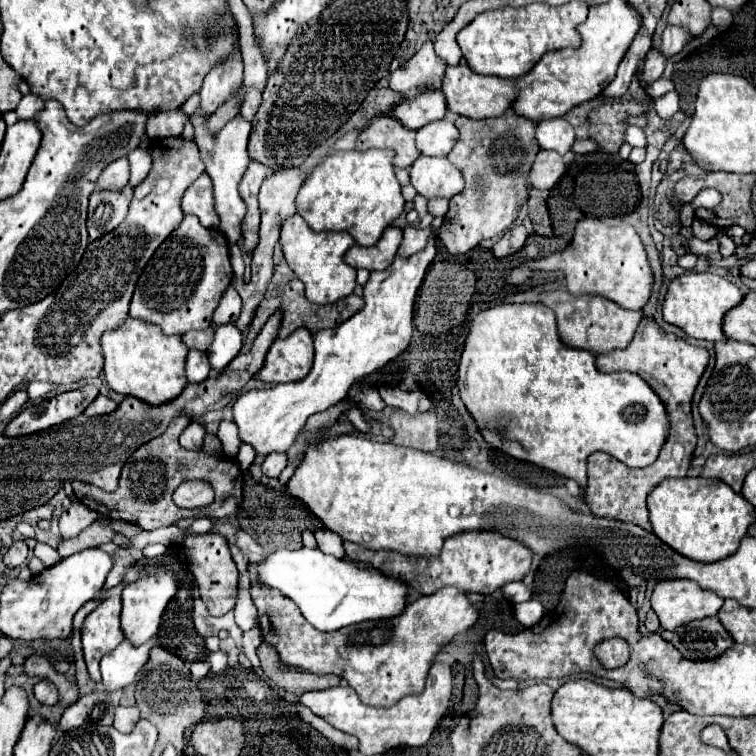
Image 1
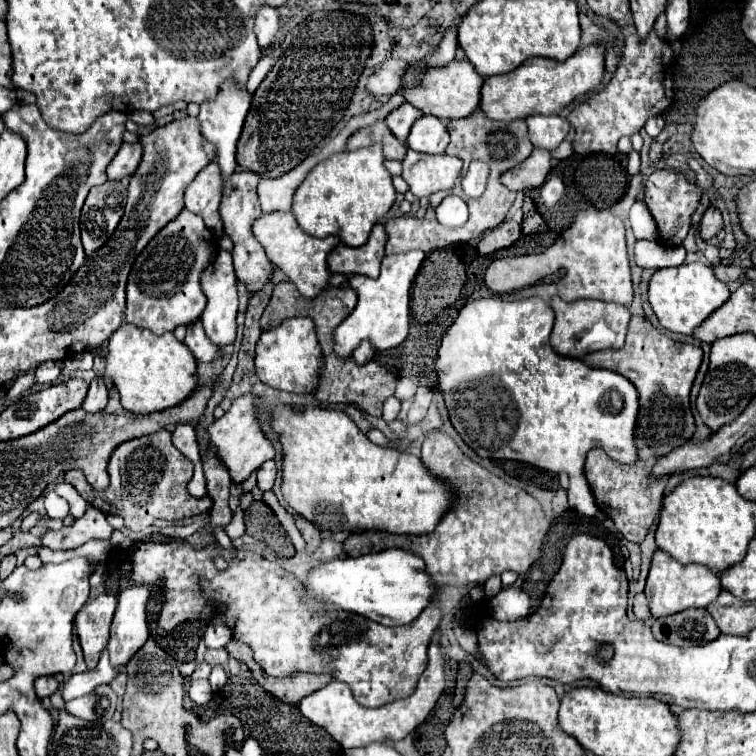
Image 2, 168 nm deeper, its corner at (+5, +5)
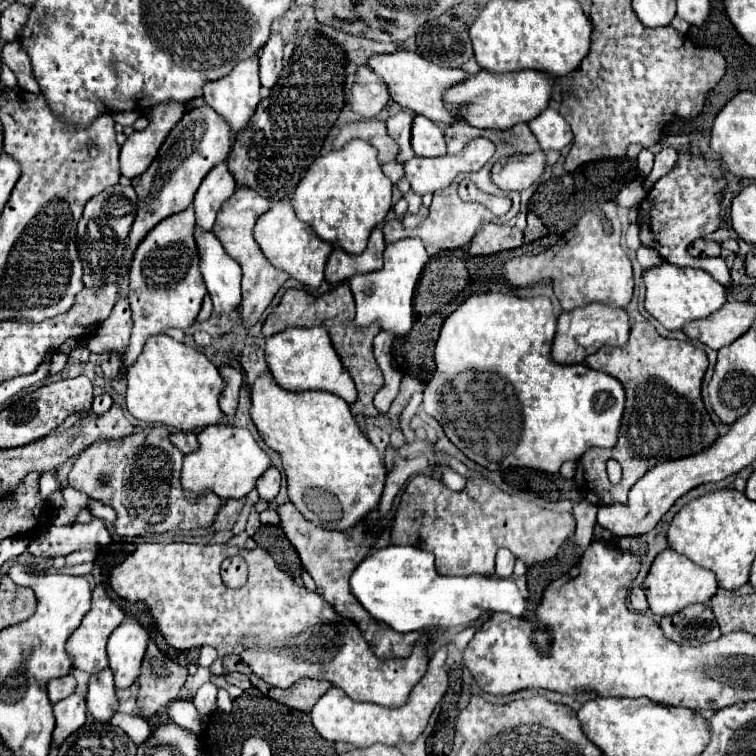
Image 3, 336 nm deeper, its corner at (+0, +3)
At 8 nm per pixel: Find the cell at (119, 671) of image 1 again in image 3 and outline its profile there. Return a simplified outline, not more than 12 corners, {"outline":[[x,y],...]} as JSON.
{"outline":[[85,697],[55,703],[55,729],[49,749],[85,725]]}

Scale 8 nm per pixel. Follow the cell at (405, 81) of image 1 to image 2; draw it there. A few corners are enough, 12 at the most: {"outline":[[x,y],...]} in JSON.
{"outline":[[406,61],[378,65],[368,79],[376,97],[394,95],[402,85]]}

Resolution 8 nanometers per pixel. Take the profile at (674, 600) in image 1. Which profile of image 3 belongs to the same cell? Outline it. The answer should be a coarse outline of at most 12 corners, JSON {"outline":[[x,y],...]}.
{"outline":[[673,549],[643,581],[649,609],[675,615],[707,603],[717,577]]}

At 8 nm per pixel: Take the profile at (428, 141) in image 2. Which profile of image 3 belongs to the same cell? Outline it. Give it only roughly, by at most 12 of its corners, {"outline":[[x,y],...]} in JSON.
{"outline":[[423,115],[413,119],[417,157],[447,153],[443,131]]}

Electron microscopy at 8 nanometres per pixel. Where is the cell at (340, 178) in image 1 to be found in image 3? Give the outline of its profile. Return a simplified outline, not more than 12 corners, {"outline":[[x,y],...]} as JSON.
{"outline":[[365,141],[315,159],[295,215],[357,255],[393,183]]}

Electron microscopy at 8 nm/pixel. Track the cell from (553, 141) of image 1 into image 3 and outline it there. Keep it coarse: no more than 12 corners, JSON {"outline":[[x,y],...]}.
{"outline":[[555,109],[529,121],[543,151],[573,141],[571,127]]}

